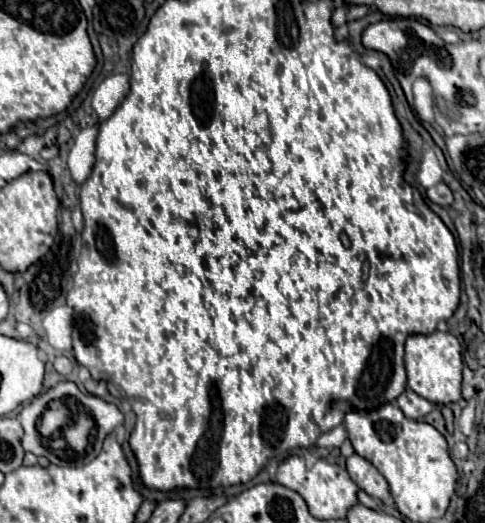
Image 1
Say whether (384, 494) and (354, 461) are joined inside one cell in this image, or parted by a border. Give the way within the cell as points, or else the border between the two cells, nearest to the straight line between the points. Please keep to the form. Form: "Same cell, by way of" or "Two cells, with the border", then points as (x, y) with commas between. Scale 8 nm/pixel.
Same cell, by way of (362, 483)

